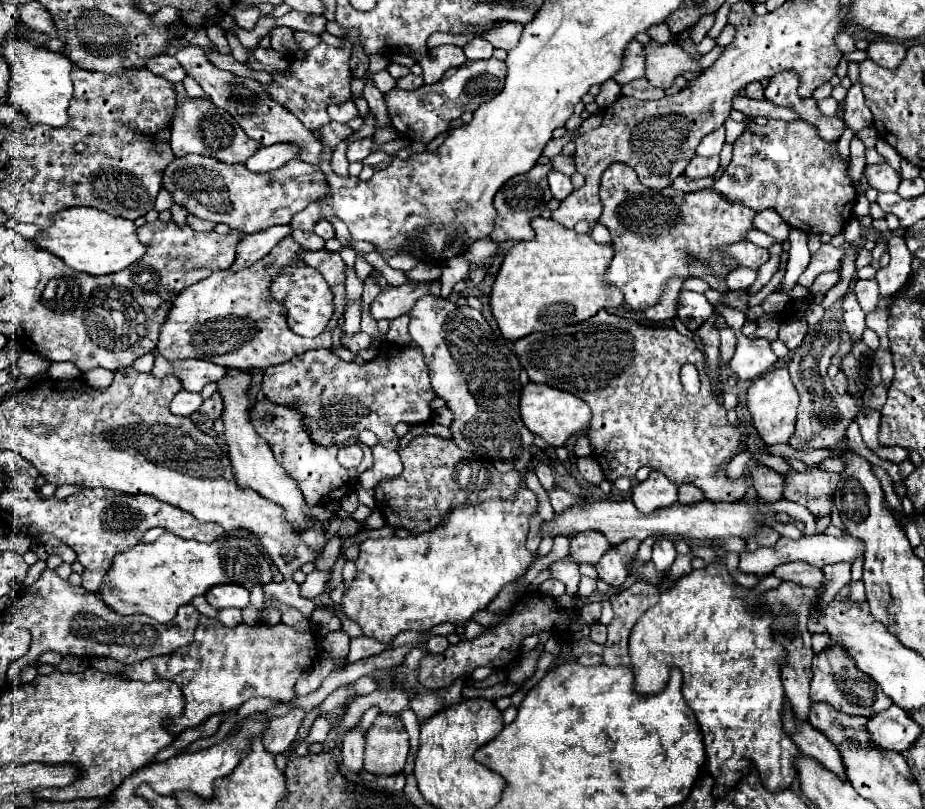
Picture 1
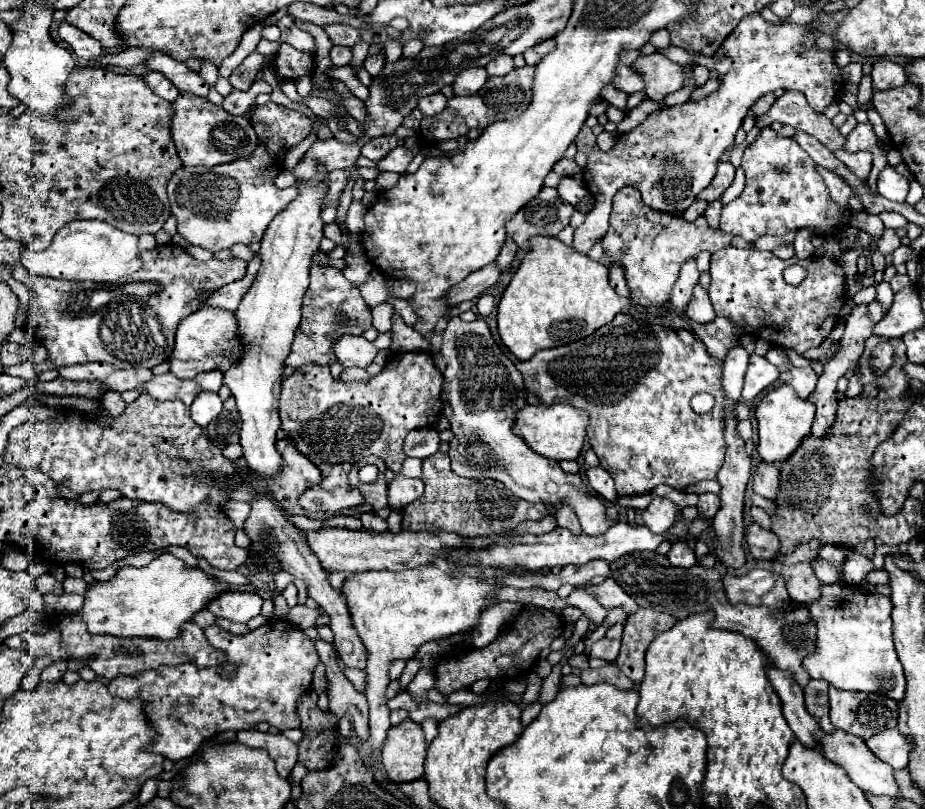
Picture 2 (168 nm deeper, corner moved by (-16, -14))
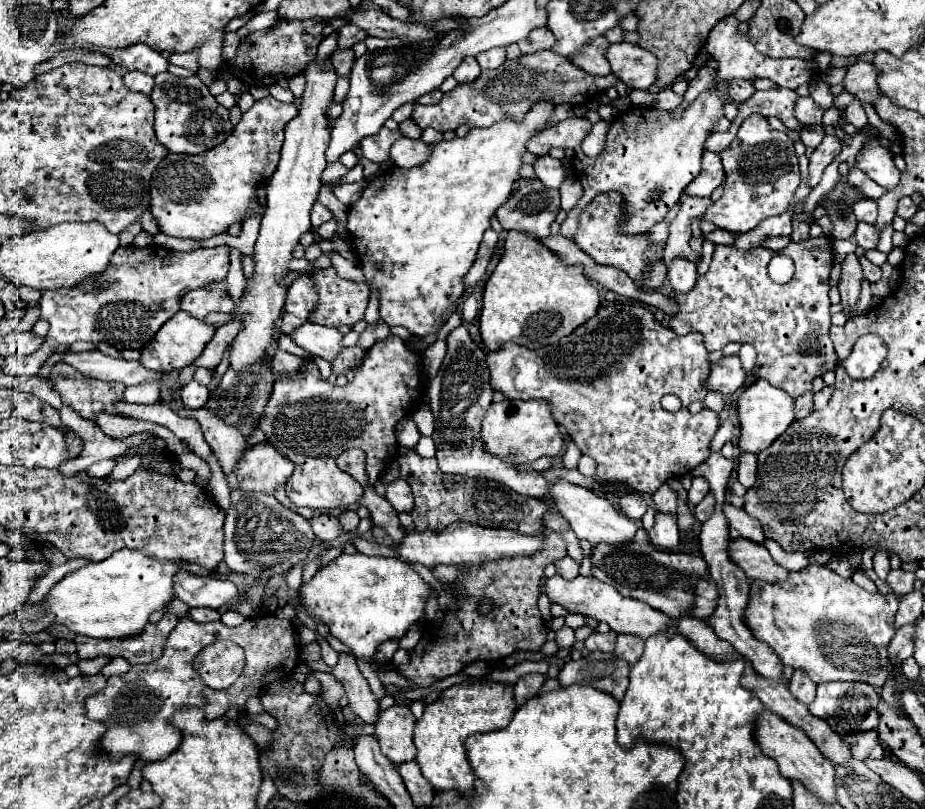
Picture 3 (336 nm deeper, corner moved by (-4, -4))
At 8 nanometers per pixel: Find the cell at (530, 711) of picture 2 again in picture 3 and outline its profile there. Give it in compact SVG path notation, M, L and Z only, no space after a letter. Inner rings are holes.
M528 674L522 676L516 684L514 684L514 700L516 706L522 706L526 700L530 700L532 696L536 696L542 688L542 684L546 682L546 674Z

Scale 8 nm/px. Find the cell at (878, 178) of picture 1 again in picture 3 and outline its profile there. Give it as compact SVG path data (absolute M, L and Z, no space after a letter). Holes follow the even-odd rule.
M878 140L868 142L868 146L864 150L858 152L856 156L856 164L858 168L868 174L876 184L880 184L882 188L896 188L898 180L900 180L900 172L894 166L892 160L892 152L882 148Z

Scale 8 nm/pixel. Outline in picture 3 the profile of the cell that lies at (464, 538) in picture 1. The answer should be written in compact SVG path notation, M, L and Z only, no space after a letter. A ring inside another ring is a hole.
M342 554L336 560L322 566L314 578L300 586L300 602L304 604L306 612L312 614L316 620L330 626L330 634L344 642L356 658L370 662L378 650L378 646L386 640L400 640L408 628L424 616L424 608L428 598L434 594L432 586L422 580L422 576L406 562L396 558L382 558L382 556L366 556L366 554Z

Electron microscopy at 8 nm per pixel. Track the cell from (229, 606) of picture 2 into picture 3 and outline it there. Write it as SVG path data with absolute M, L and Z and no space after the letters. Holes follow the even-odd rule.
M180 570L174 576L174 592L176 598L186 602L188 606L208 606L218 610L230 602L236 602L240 592L238 586L230 580L216 580L208 576L196 576L186 570Z

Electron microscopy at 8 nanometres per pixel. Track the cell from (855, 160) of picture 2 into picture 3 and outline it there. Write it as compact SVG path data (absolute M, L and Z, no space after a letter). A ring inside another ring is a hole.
M808 126L800 132L800 138L802 138L802 144L808 146L808 148L816 148L820 142L822 142L822 126Z

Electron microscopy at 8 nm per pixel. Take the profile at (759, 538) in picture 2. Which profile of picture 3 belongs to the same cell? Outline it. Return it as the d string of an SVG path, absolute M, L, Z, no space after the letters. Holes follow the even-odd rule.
M726 502L724 504L724 514L726 514L728 524L730 524L730 538L732 540L744 538L742 534L754 534L754 536L748 536L748 540L752 540L756 544L764 542L764 532L762 532L760 522L756 522L756 518L748 516L742 508L736 508L736 506Z

